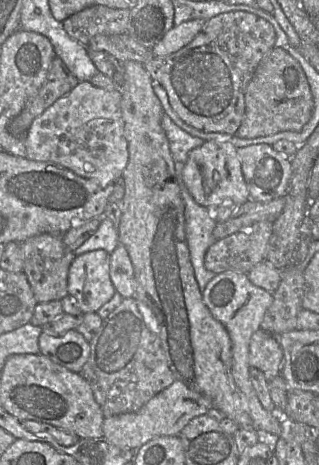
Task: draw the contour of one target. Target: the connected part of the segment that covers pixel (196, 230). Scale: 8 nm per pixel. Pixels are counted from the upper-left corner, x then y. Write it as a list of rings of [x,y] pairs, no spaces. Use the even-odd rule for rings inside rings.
[[[180,180],[179,187],[185,204],[185,233],[190,259],[202,293],[216,276],[205,268],[204,259],[208,249],[217,241],[213,235],[217,221],[211,216],[210,209],[195,202],[183,180]]]

